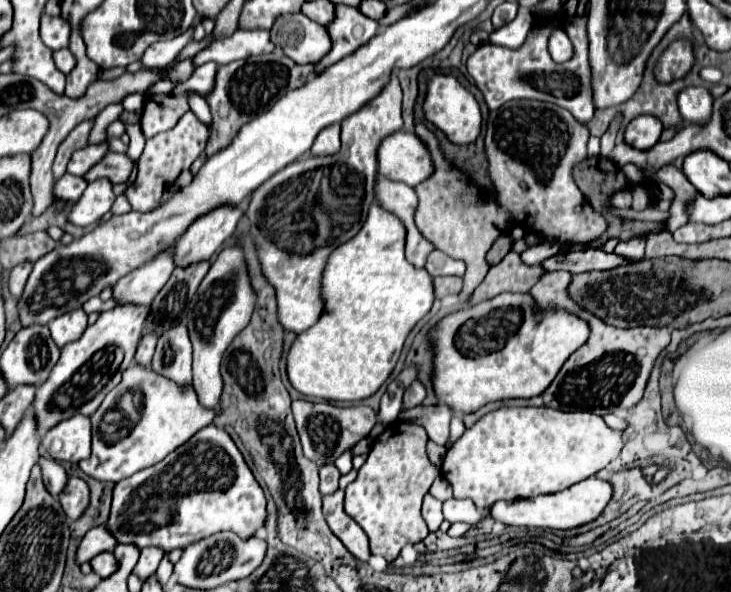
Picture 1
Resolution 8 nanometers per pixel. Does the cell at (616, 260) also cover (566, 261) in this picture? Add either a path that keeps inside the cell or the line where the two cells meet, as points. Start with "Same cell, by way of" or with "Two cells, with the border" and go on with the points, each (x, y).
Same cell, by way of (576, 268)

